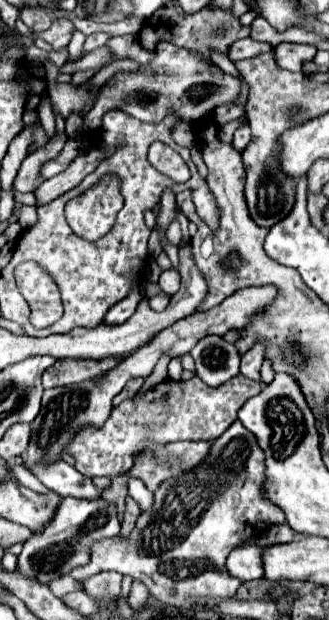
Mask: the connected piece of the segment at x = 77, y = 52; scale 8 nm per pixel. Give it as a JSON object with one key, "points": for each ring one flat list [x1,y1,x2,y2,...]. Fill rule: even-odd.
{"points":[[74,32,74,38,72,38,72,42,70,42,70,46,68,46,68,62,76,62,76,60,80,60,82,58,82,54,84,54,84,42,86,42,86,36,82,34,82,32]]}

